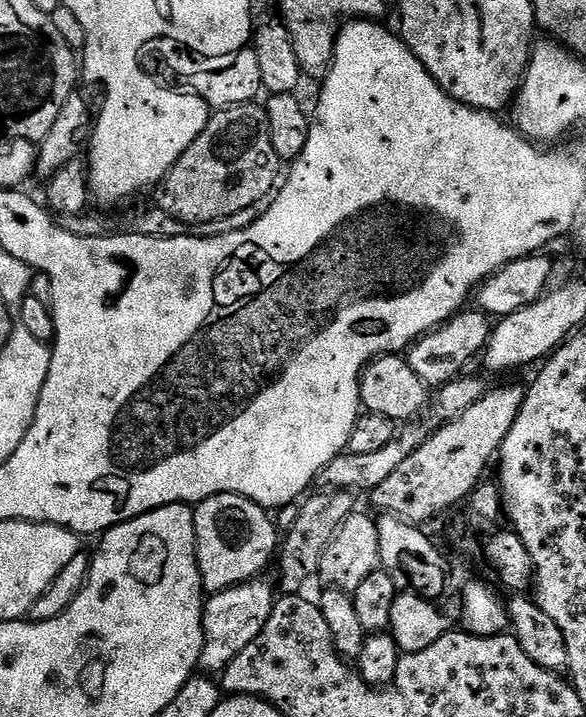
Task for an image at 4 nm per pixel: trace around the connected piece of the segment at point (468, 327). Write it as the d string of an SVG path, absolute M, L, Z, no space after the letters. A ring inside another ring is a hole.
M479 310L468 311L457 312L445 324L433 328L407 349L406 359L410 370L414 370L414 374L418 374L418 378L422 378L422 382L428 385L429 389L439 390L442 385L449 384L467 369L464 367L467 366L468 360L474 359L475 356L477 359L487 348L490 335L488 313Z

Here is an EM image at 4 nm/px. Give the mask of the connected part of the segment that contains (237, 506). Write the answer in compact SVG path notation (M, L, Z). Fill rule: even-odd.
M227 492L200 501L194 508L194 526L196 561L208 594L255 579L278 552L278 528L269 509L245 496Z

